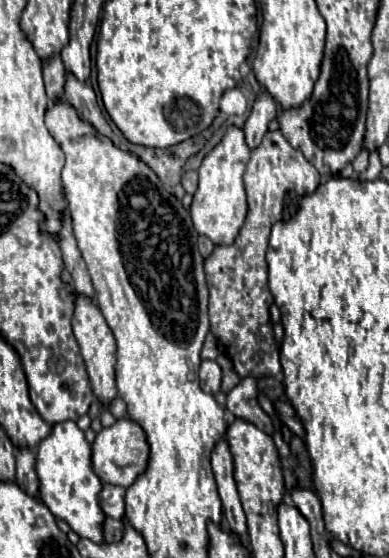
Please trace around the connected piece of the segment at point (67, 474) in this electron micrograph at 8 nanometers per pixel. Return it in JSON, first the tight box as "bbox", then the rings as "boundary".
{"bbox":[37,420,105,542],"boundary":[[[65,420],[53,424],[51,434],[37,446],[37,476],[39,496],[53,516],[67,520],[67,524],[81,536],[93,542],[103,542],[101,524],[105,514],[101,512],[97,494],[101,492],[101,480],[91,468],[91,446],[85,440],[83,430],[73,422]]]}

